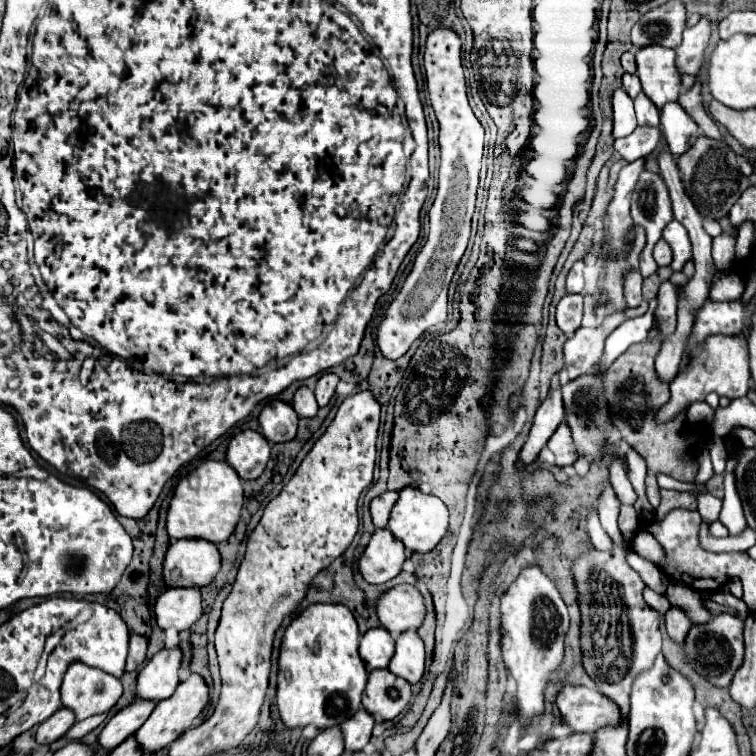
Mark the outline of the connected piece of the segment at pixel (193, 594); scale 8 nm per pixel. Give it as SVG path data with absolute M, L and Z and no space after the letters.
M167 588L155 602L157 624L177 630L189 630L203 614L199 588Z

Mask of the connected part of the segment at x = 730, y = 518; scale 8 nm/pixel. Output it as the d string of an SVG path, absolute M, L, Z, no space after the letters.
M729 456L727 460L727 470L725 470L725 496L723 496L723 508L719 514L719 522L729 530L731 536L739 536L743 534L743 530L747 528L745 524L745 516L743 516L743 508L741 508L741 500L737 496L735 490L735 478L733 478L733 468L735 468L735 458Z

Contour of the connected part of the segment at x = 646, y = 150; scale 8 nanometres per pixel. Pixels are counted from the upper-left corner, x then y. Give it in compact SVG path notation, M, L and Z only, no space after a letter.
M637 126L627 138L615 140L613 148L621 154L621 158L625 158L627 162L633 162L637 158L643 158L643 156L651 154L659 146L661 138L663 136L661 136L659 128Z

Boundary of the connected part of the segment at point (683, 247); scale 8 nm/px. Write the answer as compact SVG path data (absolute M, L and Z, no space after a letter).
M671 220L665 230L663 230L663 238L667 240L667 244L671 246L673 250L673 270L679 272L681 266L691 258L691 240L689 240L689 234L687 230L677 222L677 220Z

